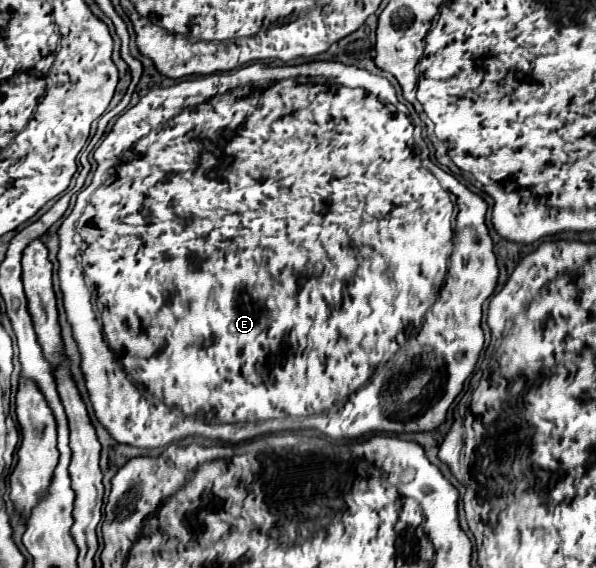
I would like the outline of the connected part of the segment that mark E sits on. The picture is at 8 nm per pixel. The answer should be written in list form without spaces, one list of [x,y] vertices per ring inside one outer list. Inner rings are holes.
[[[258,62],[258,64],[250,64],[250,66],[244,66],[244,68],[232,70],[232,72],[210,74],[210,76],[202,76],[202,78],[190,78],[190,80],[178,82],[178,84],[168,86],[168,88],[150,90],[134,108],[124,110],[118,116],[116,124],[112,126],[112,132],[102,140],[100,150],[95,150],[94,152],[98,168],[94,172],[92,184],[80,192],[73,210],[68,215],[68,218],[62,222],[62,226],[58,230],[58,234],[60,234],[60,252],[58,252],[60,272],[58,272],[58,276],[60,276],[60,288],[64,292],[64,308],[66,308],[68,322],[72,324],[72,332],[74,332],[74,338],[76,338],[80,354],[82,354],[82,372],[84,372],[84,378],[86,378],[86,388],[90,392],[92,408],[96,412],[98,422],[110,432],[112,438],[116,438],[122,444],[136,446],[136,448],[166,448],[168,444],[178,442],[182,438],[186,438],[186,436],[222,438],[226,442],[234,442],[236,444],[240,440],[246,440],[246,438],[232,438],[232,432],[234,432],[234,428],[238,424],[258,424],[258,422],[268,422],[268,420],[288,420],[288,422],[284,422],[284,430],[306,430],[306,428],[312,428],[312,430],[318,430],[318,432],[326,434],[332,440],[342,440],[342,438],[350,438],[352,440],[352,438],[362,438],[362,436],[374,434],[374,432],[396,432],[396,434],[400,434],[400,432],[428,432],[428,430],[438,428],[446,420],[446,412],[448,412],[450,404],[460,394],[460,390],[464,386],[464,380],[472,374],[472,370],[474,370],[474,366],[478,362],[478,356],[482,352],[482,346],[484,346],[484,334],[482,334],[482,328],[480,328],[482,304],[486,302],[486,298],[492,296],[492,292],[494,292],[494,288],[498,284],[498,264],[496,264],[496,256],[494,256],[492,238],[490,238],[488,228],[486,228],[488,204],[478,194],[470,192],[464,184],[460,184],[450,172],[442,170],[440,166],[436,166],[430,160],[426,142],[416,136],[410,118],[406,114],[402,114],[396,106],[398,106],[398,98],[393,85],[384,76],[370,74],[368,70],[360,70],[356,66],[346,66],[342,62],[310,62],[310,64],[300,64],[300,66],[272,66],[272,64]],[[142,130],[150,130],[150,132],[144,138],[132,142],[132,136],[142,136]],[[76,222],[78,222],[78,234],[82,238],[82,246],[78,246],[78,240],[76,240]],[[84,278],[96,290],[96,300],[100,304],[102,326],[100,326],[96,308],[92,304],[90,290],[84,284]]]

